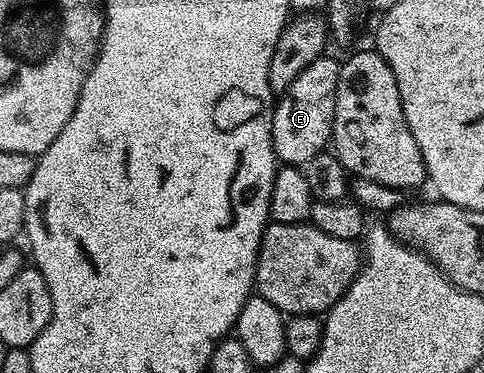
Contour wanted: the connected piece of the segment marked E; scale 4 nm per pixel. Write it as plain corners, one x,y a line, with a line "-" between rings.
325,56
302,68
298,80
279,95
272,112
272,143
277,159
286,166
303,168
314,156
325,153
332,141
334,100
338,88
340,62

